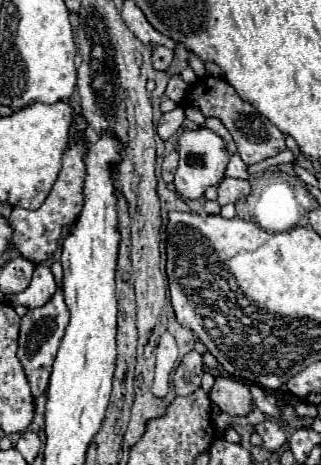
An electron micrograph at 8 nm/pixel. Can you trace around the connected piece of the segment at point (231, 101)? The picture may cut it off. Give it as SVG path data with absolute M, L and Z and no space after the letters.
M216 76L198 78L186 94L186 104L198 108L206 118L210 118L210 116L218 118L228 128L228 132L232 134L236 148L238 148L238 154L248 166L262 162L270 156L276 156L278 152L282 152L286 148L284 134L268 118L264 118L252 104L244 102L236 94L236 90L226 82L226 78L216 78Z

